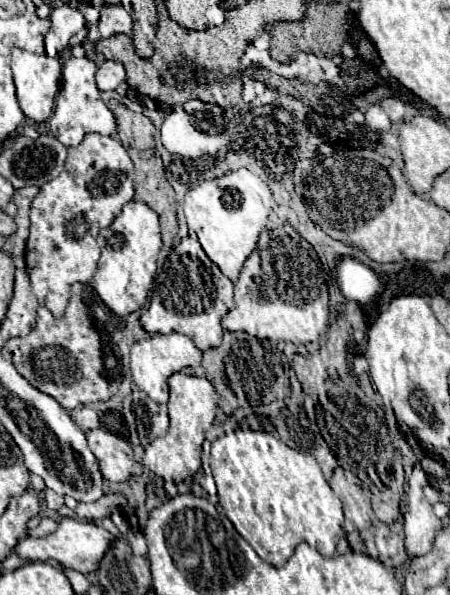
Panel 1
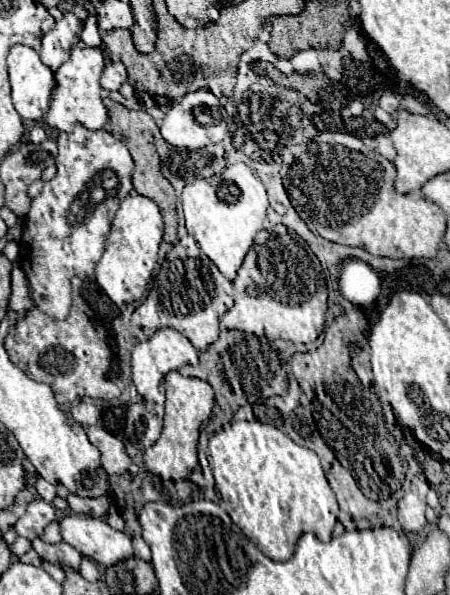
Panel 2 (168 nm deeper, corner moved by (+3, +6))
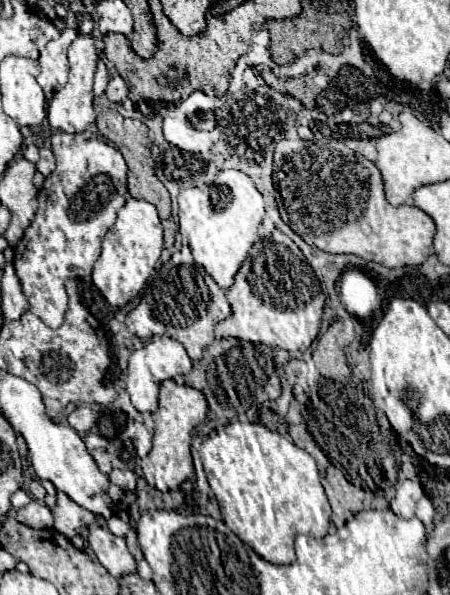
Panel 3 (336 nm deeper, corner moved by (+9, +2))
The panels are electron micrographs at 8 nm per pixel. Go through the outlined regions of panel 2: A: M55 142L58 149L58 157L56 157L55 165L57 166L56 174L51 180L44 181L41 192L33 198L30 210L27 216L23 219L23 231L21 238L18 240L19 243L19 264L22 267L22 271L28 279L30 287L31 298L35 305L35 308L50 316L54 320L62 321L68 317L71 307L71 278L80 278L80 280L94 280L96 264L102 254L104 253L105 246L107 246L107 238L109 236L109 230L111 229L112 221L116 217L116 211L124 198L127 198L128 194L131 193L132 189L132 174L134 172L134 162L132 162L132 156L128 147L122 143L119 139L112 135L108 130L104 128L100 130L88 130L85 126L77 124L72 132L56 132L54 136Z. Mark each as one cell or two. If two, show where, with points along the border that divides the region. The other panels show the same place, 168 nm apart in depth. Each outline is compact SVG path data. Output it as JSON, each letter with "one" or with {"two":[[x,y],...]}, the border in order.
{"A":"one"}

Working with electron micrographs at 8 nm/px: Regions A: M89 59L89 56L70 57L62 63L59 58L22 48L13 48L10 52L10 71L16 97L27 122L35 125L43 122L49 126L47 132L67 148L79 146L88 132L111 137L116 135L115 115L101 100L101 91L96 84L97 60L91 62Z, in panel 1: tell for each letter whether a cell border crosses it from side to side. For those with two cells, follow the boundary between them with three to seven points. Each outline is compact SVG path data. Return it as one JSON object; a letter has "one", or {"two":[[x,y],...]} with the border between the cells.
{"A":{"two":[[62,63],[59,88],[53,100],[51,117],[46,124]]}}

